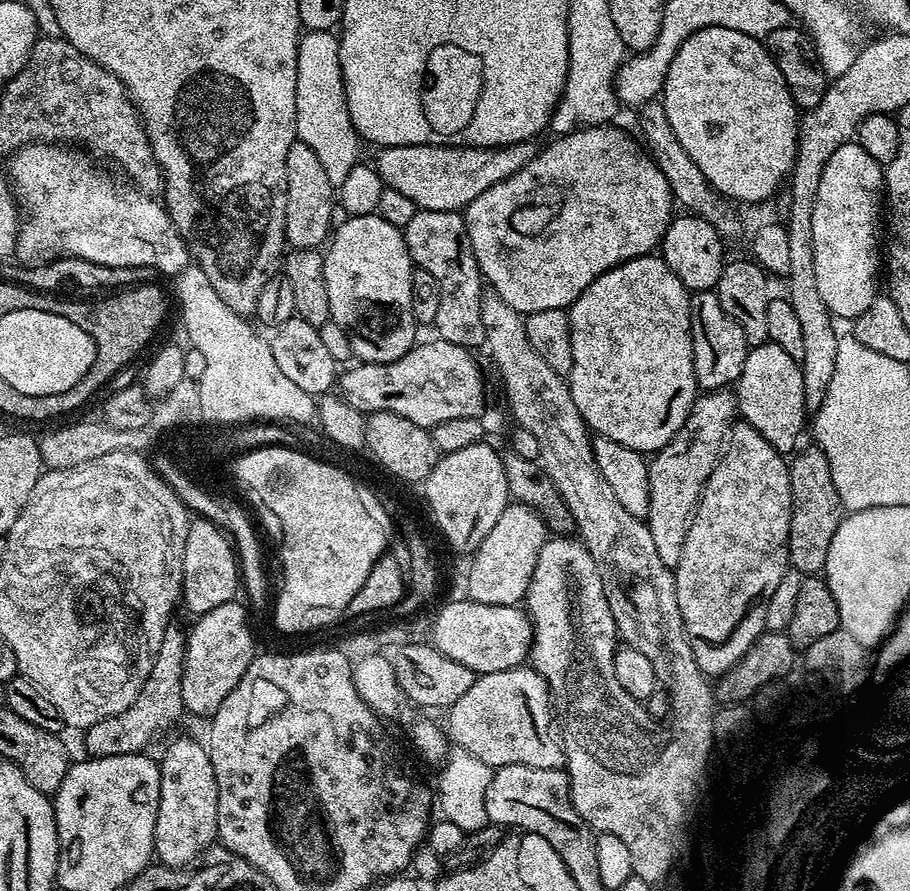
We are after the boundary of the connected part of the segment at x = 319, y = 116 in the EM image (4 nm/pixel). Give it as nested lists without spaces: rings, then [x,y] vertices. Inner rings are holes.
[[[305,31],[300,37],[296,55],[296,135],[314,150],[333,186],[342,184],[351,168],[361,163],[362,141],[350,122],[340,65],[340,42],[335,31]]]

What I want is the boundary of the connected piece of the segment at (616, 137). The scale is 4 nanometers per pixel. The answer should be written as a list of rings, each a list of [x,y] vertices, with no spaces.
[[[616,126],[577,128],[575,132],[557,135],[553,139],[553,144],[548,144],[545,148],[541,147],[533,160],[526,162],[526,166],[522,166],[522,170],[510,174],[510,178],[498,182],[496,186],[490,186],[490,190],[478,194],[478,198],[474,198],[474,202],[470,202],[468,207],[463,209],[464,232],[468,235],[472,256],[476,259],[481,274],[488,279],[487,287],[496,292],[498,298],[506,302],[506,306],[514,306],[514,310],[518,310],[521,314],[559,308],[567,310],[582,294],[582,290],[586,290],[586,286],[590,286],[590,282],[594,282],[602,274],[606,274],[619,264],[625,264],[628,260],[655,253],[659,249],[660,241],[663,240],[668,225],[674,219],[674,211],[672,212],[674,201],[670,182],[666,182],[666,174],[658,170],[651,156],[641,149],[640,153],[636,149],[635,142],[622,129],[614,127]]]

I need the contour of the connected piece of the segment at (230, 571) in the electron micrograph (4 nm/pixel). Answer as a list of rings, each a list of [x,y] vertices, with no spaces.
[[[201,518],[189,519],[186,530],[186,550],[182,553],[180,587],[182,608],[185,608],[192,618],[205,616],[207,612],[214,610],[214,606],[222,606],[226,602],[237,599],[241,576],[236,550],[227,532],[214,522]]]

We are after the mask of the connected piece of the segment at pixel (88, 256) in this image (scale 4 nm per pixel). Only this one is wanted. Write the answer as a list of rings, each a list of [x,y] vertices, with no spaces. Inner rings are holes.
[[[28,144],[25,148],[19,148],[18,151],[7,157],[8,173],[6,173],[6,179],[11,187],[13,196],[16,197],[19,211],[24,219],[18,233],[14,253],[15,259],[20,259],[24,266],[39,266],[48,264],[52,260],[59,260],[61,256],[76,256],[79,260],[94,262],[95,264],[110,266],[111,268],[139,268],[141,270],[157,268],[158,271],[165,272],[169,278],[175,277],[177,273],[182,272],[190,264],[190,253],[187,244],[184,243],[183,236],[180,235],[180,231],[176,229],[172,219],[168,216],[168,209],[164,207],[159,199],[153,198],[135,187],[128,186],[128,189],[123,192],[106,173],[99,172],[96,169],[95,163],[97,164],[97,161],[87,151],[81,150],[76,146],[65,146],[64,144]]]

